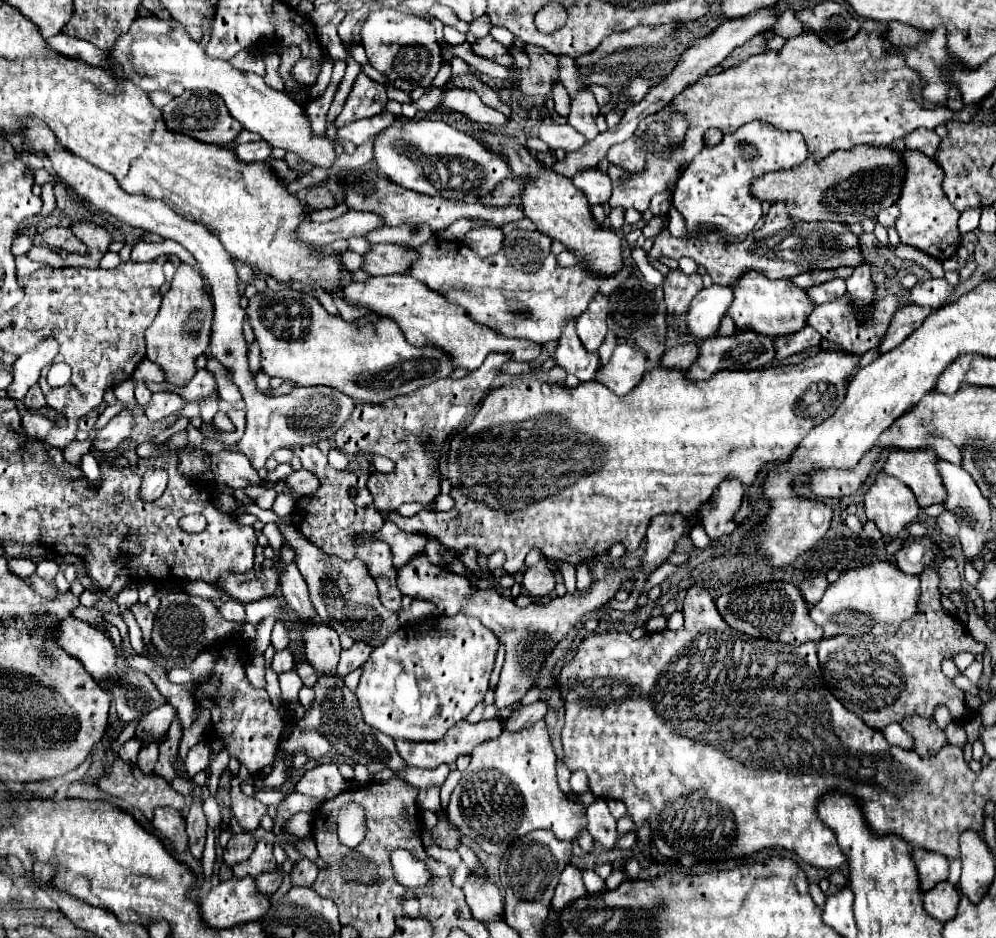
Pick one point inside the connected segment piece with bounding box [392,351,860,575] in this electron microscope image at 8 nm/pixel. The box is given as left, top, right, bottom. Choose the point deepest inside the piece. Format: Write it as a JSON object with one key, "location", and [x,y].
{"location":[587,469]}

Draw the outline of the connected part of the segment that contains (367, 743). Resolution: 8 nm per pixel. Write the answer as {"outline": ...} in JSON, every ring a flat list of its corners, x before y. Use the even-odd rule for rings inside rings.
{"outline":[[320,673,318,681,314,685,314,693,316,699,312,701,310,709,306,711,306,715,298,721,300,729,318,729,318,733,322,733,330,745,334,749,338,749,342,755,348,755,350,759,364,763,370,771,370,775,374,777,378,771,382,769,392,769,394,773,406,769,406,763,402,761,402,757,396,751,396,743,392,737,378,733,376,729,368,729,360,717,360,709,358,709,358,701,356,695,344,685,344,681,338,675,326,675]]}

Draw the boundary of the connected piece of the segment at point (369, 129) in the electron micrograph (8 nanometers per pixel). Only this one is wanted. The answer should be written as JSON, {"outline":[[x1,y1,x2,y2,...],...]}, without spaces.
{"outline":[[388,113,370,117,370,119,362,119,362,121,356,121,356,123,350,123,346,127,338,129,338,137,346,139,346,141,352,141,358,147,364,141,368,141,370,137,374,137,378,131,382,131,386,125,390,125,392,119,394,117,388,115]]}

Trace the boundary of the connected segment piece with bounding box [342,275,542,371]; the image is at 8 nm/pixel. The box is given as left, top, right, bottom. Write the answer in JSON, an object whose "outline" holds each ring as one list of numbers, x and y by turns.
{"outline":[[382,275,370,277,364,283,350,283,342,289,342,299,352,307,366,307,376,315,388,317,398,323,404,337,412,345,440,345,454,357,454,365,466,371,474,371,482,365,484,357,492,351,508,353,516,361,530,361,540,355,538,343,526,339,508,339,492,329,482,325,474,325,458,305,450,305,446,297,438,297,438,293,430,293,426,285,414,281,410,275]]}

